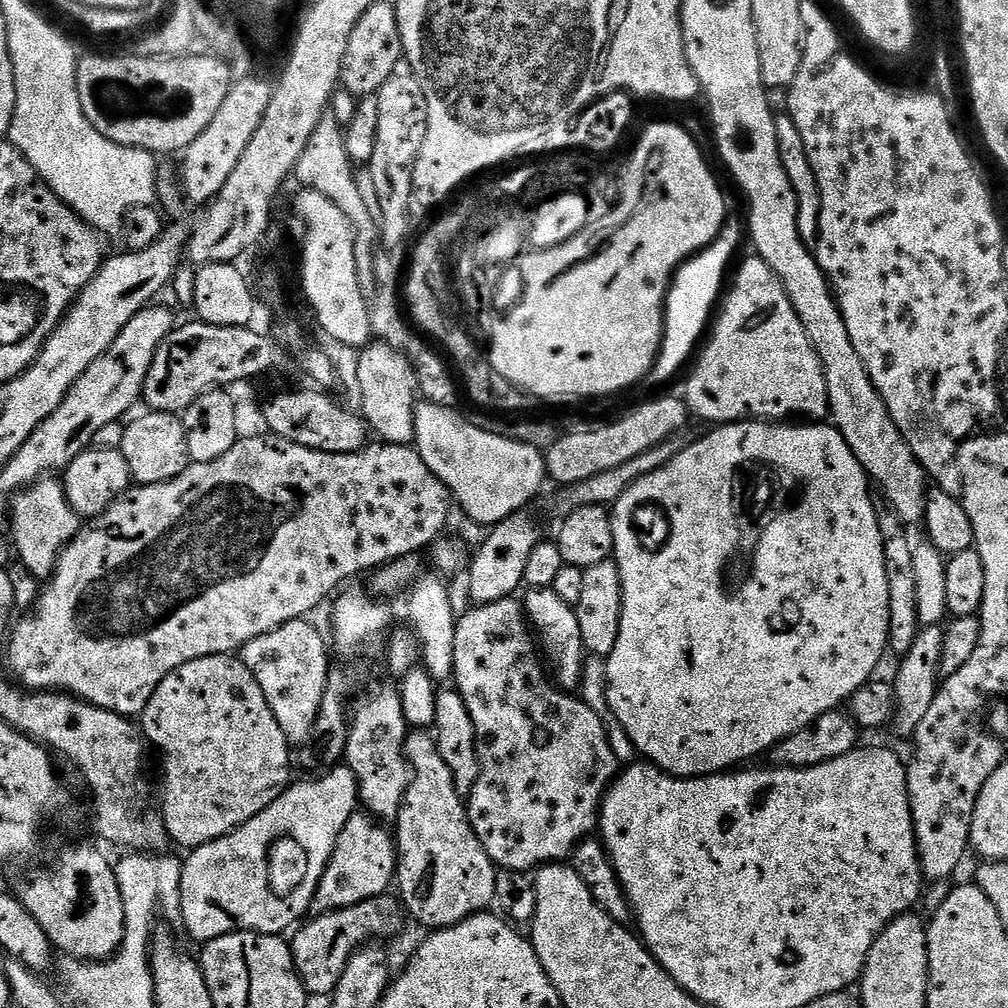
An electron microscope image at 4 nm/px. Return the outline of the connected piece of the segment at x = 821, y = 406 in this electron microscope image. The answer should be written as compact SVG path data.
M751 259L746 261L736 272L736 281L733 282L732 289L729 290L728 297L724 300L724 309L721 310L720 317L716 320L716 329L713 330L712 337L709 338L708 345L705 346L704 353L701 354L700 361L697 362L696 369L693 370L692 377L689 378L688 385L684 388L683 399L693 417L701 416L702 419L709 420L709 425L712 426L734 424L741 420L753 418L763 418L768 422L776 422L779 421L779 416L808 416L804 418L811 418L816 422L823 421L829 415L829 411L828 387L826 386L822 362L818 358L810 338L806 338L806 330L802 330L802 322L798 322L798 314L794 314L794 306L782 286L782 282L774 274L774 270L770 270L770 266L765 260Z

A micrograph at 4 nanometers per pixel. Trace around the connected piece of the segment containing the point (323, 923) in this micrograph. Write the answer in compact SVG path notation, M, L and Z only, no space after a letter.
M385 894L352 908L339 908L336 912L325 912L312 919L303 925L305 928L296 937L291 937L292 957L296 972L311 995L332 996L342 972L346 970L348 959L358 948L375 941L375 936L394 935L406 921L406 912L395 895Z

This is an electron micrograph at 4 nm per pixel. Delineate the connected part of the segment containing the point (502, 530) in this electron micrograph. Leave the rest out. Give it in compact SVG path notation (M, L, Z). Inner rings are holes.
M521 510L515 516L507 516L501 524L495 525L489 531L492 533L485 538L484 545L477 550L476 557L473 560L471 557L466 573L468 572L468 592L472 595L473 605L507 600L515 597L516 591L522 588L526 574L526 558L530 558L530 550L534 550L534 546L542 540L535 522L528 514Z

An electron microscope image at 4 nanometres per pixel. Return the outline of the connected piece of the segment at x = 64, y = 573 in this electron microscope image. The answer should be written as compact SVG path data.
M263 435L237 439L233 448L226 450L226 454L214 462L189 463L188 469L173 480L129 487L103 514L89 519L86 526L81 527L78 535L60 553L56 571L43 585L35 607L23 617L25 620L20 620L17 624L15 621L7 637L8 664L13 672L11 675L25 689L33 692L67 692L70 696L93 704L95 708L105 708L119 716L139 717L146 710L150 698L154 698L154 690L158 690L162 678L178 670L178 666L186 666L186 662L207 656L239 653L246 642L262 634L270 634L291 620L311 617L311 612L343 580L360 576L363 572L371 573L404 556L420 554L423 548L424 551L431 549L445 535L444 527L448 524L448 511L454 508L453 501L447 486L432 473L426 462L422 462L415 447L372 442L354 454L330 454L298 446L281 436Z

